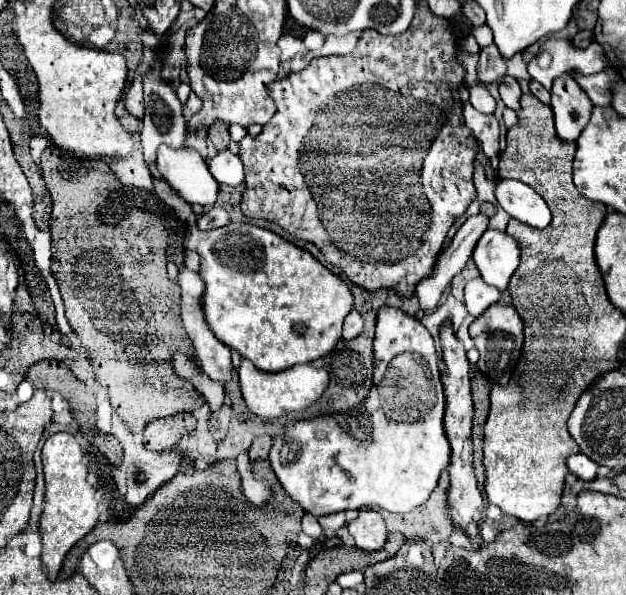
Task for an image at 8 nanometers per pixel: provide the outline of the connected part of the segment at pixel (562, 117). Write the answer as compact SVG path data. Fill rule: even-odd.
M561 75L551 87L551 109L555 131L561 141L577 141L589 123L593 103L571 75Z

